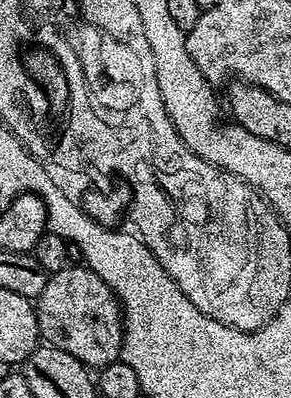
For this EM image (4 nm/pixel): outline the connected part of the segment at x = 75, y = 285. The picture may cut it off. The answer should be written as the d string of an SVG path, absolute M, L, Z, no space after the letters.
M67 265L63 271L53 272L53 274L47 278L44 289L39 293L36 300L39 333L41 338L45 340L49 346L55 347L56 349L64 349L64 353L72 353L72 357L79 359L80 362L86 366L86 368L101 369L103 367L107 367L107 365L110 363L119 362L120 356L122 354L122 309L118 301L118 296L114 294L113 289L108 286L108 284L106 284L106 282L104 282L102 278L98 276L95 271L93 271L92 268L85 265L77 266L78 267L74 267L74 265Z

